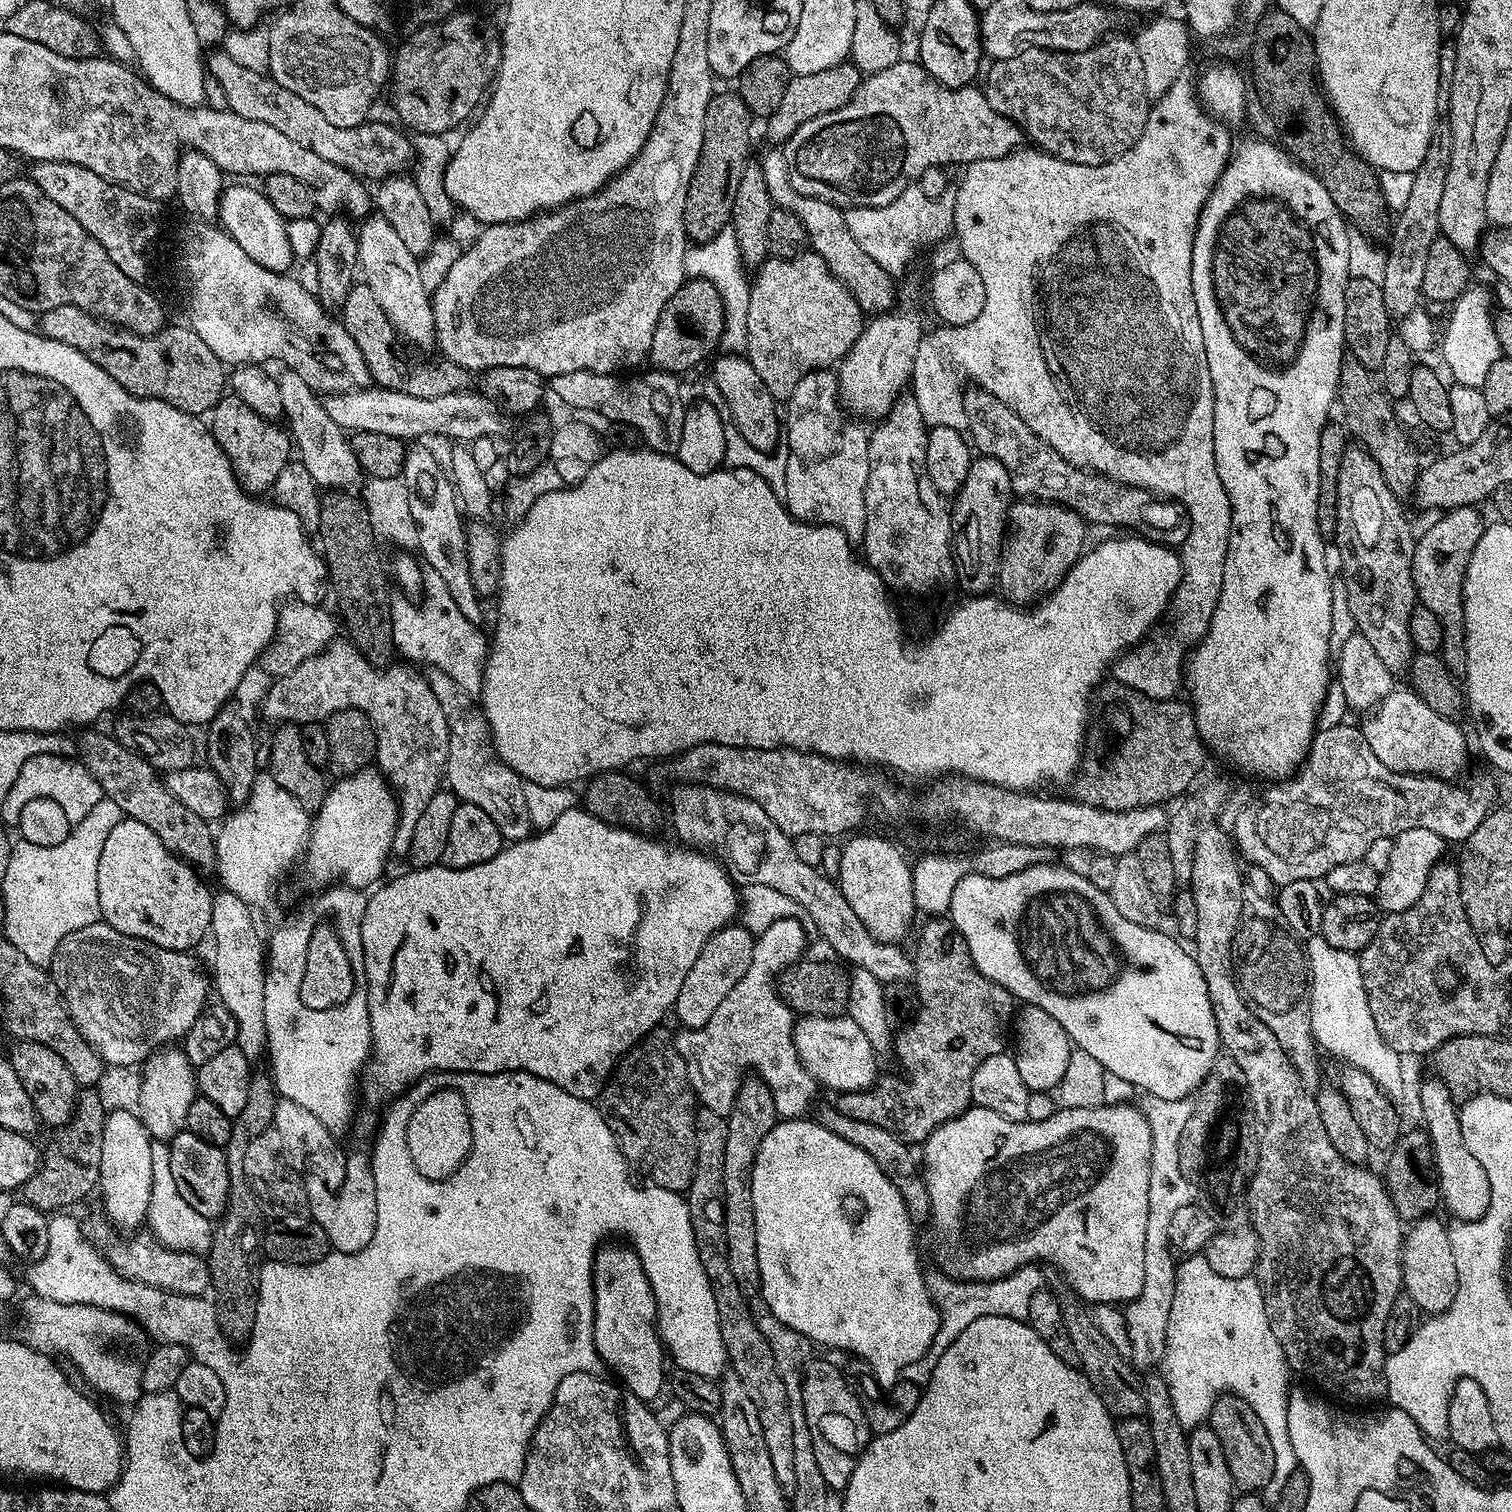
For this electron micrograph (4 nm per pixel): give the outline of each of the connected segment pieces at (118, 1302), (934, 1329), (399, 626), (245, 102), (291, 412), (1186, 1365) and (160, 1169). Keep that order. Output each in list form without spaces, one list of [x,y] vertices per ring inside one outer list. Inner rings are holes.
[[[56,1214],[48,1222],[48,1244],[44,1248],[44,1253],[31,1265],[28,1272],[28,1284],[33,1288],[35,1295],[42,1300],[50,1302],[62,1302],[63,1304],[89,1304],[98,1306],[102,1310],[118,1312],[122,1316],[129,1317],[136,1321],[141,1329],[148,1332],[163,1332],[163,1341],[180,1341],[189,1357],[197,1364],[210,1366],[218,1378],[222,1378],[222,1386],[228,1385],[228,1380],[236,1380],[236,1372],[240,1372],[240,1364],[244,1364],[243,1351],[235,1352],[233,1341],[225,1336],[220,1328],[220,1323],[216,1317],[216,1305],[211,1299],[204,1296],[184,1296],[167,1292],[154,1286],[146,1286],[137,1280],[127,1280],[126,1277],[118,1275],[108,1261],[100,1255],[93,1243],[84,1237],[84,1232],[80,1229],[80,1224],[72,1214]]]
[[[797,1118],[795,1120],[781,1119],[762,1138],[762,1146],[758,1146],[758,1158],[752,1171],[752,1193],[754,1194],[754,1226],[758,1242],[758,1268],[760,1270],[759,1299],[790,1330],[802,1334],[813,1345],[821,1344],[824,1348],[837,1348],[840,1352],[853,1352],[860,1360],[865,1360],[870,1367],[870,1375],[876,1379],[881,1389],[888,1390],[900,1380],[900,1375],[907,1368],[911,1369],[920,1359],[928,1354],[930,1346],[940,1329],[940,1311],[928,1292],[926,1268],[920,1265],[920,1252],[916,1249],[917,1229],[912,1223],[912,1215],[908,1212],[902,1194],[882,1174],[878,1162],[866,1154],[866,1150],[858,1150],[854,1142],[846,1142],[846,1138],[838,1138],[826,1126],[815,1119]]]
[[[433,575],[424,588],[424,597],[420,605],[407,604],[398,599],[391,605],[393,642],[395,651],[409,661],[424,659],[435,671],[450,674],[462,690],[470,694],[479,693],[484,685],[484,662],[488,656],[490,640],[476,629],[477,625],[450,598],[450,590],[442,582],[442,578]]]
[[[217,50],[212,57],[207,57],[206,72],[211,79],[212,76],[216,79],[216,84],[224,95],[223,103],[227,111],[242,118],[250,118],[250,122],[266,122],[266,126],[274,126],[274,130],[286,134],[286,138],[306,146],[306,150],[314,150],[318,158],[334,162],[356,176],[395,176],[403,173],[413,159],[413,141],[408,136],[404,137],[405,133],[399,127],[396,129],[388,124],[372,124],[373,122],[365,122],[356,128],[334,126],[334,122],[330,122],[326,114],[318,110],[318,106],[310,106],[306,98],[298,98],[294,90],[286,90],[286,86],[272,79],[271,75],[238,66],[238,62],[234,62],[228,52]]]
[[[284,368],[281,373],[276,376],[276,382],[278,384],[278,395],[282,397],[283,419],[285,421],[288,420],[286,428],[290,433],[290,439],[295,451],[298,453],[298,458],[304,463],[306,470],[310,470],[310,478],[314,478],[314,482],[324,490],[351,489],[351,484],[356,479],[361,479],[362,473],[360,471],[360,464],[352,452],[352,445],[349,437],[346,435],[345,429],[339,428],[334,422],[334,418],[330,418],[330,414],[326,414],[321,397],[297,372],[289,368]]]
[[[1200,1254],[1181,1259],[1176,1270],[1174,1303],[1170,1306],[1166,1354],[1162,1361],[1162,1375],[1170,1390],[1170,1402],[1174,1402],[1174,1414],[1178,1414],[1178,1422],[1185,1430],[1191,1430],[1209,1419],[1212,1405],[1225,1394],[1241,1396],[1250,1402],[1254,1414],[1266,1426],[1270,1446],[1276,1444],[1274,1456],[1280,1456],[1280,1480],[1271,1480],[1272,1492],[1286,1482],[1284,1472],[1298,1468],[1286,1426],[1288,1372],[1290,1365],[1266,1318],[1259,1283],[1251,1275],[1223,1277]]]
[[[152,1140],[150,1146],[150,1163],[153,1182],[150,1186],[150,1206],[146,1217],[147,1227],[157,1244],[175,1252],[207,1253],[212,1245],[213,1225],[198,1210],[192,1209],[182,1198],[178,1185],[170,1171],[170,1154],[168,1145],[163,1140]]]

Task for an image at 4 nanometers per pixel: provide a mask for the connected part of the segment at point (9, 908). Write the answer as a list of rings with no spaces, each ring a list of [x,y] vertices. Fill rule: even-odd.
[[[105,798],[90,810],[88,817],[75,825],[70,835],[58,842],[58,846],[34,846],[22,839],[17,839],[12,844],[9,865],[2,881],[5,924],[2,936],[22,950],[30,962],[47,969],[66,934],[74,934],[74,930],[82,930],[101,919],[98,902],[98,858],[102,858],[106,834],[110,834],[110,830],[125,818],[118,802]]]

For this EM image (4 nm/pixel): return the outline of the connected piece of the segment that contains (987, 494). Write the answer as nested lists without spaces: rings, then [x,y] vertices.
[[[977,455],[966,474],[966,482],[962,482],[955,500],[956,505],[953,503],[950,508],[952,530],[954,533],[955,583],[960,583],[960,588],[964,591],[964,594],[991,593],[998,584],[1000,551],[1004,545],[1004,525],[1008,523],[1008,508],[1014,502],[1010,474],[1006,474],[1006,466],[1002,466],[1002,462],[998,462],[989,456]]]

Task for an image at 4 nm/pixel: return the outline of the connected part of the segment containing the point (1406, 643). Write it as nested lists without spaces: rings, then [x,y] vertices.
[[[1350,446],[1346,450],[1346,454],[1342,454],[1342,470],[1338,470],[1338,526],[1336,527],[1334,537],[1334,543],[1340,547],[1340,568],[1344,571],[1344,596],[1348,599],[1348,612],[1352,615],[1353,622],[1356,623],[1355,631],[1359,635],[1364,636],[1366,642],[1370,642],[1370,646],[1374,646],[1379,660],[1386,665],[1386,670],[1390,670],[1394,674],[1400,674],[1400,672],[1407,673],[1413,660],[1414,649],[1412,639],[1410,638],[1410,614],[1418,606],[1416,587],[1412,577],[1412,563],[1414,562],[1417,537],[1414,535],[1414,532],[1412,536],[1412,528],[1408,525],[1408,520],[1404,517],[1404,508],[1400,504],[1403,504],[1401,497],[1392,493],[1375,458],[1363,446]]]

